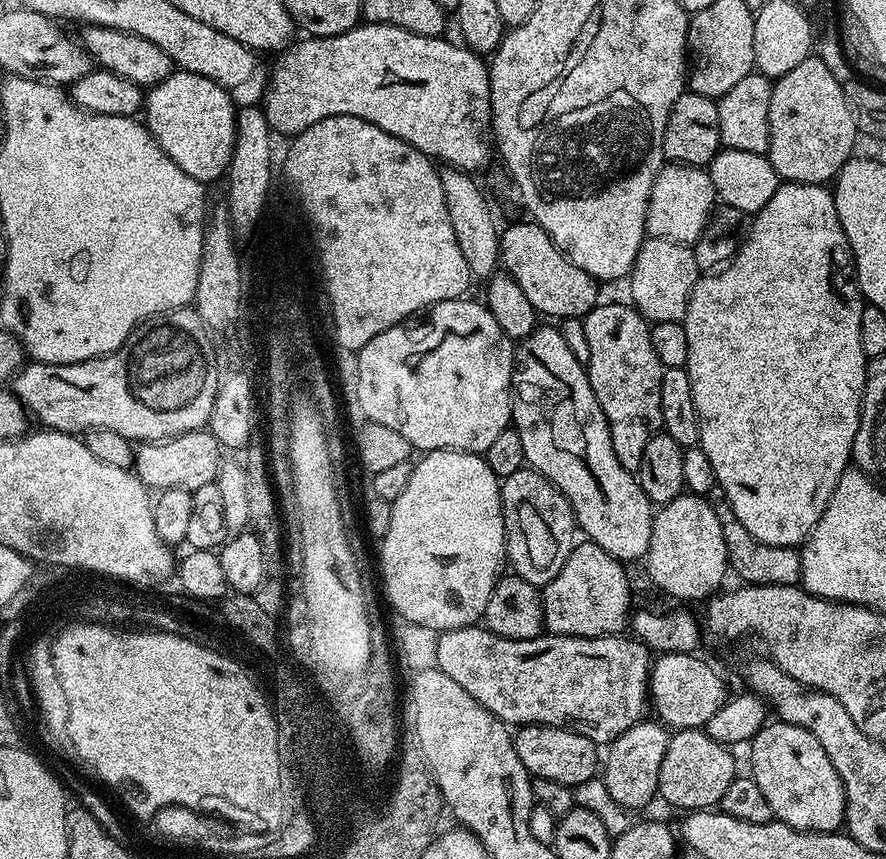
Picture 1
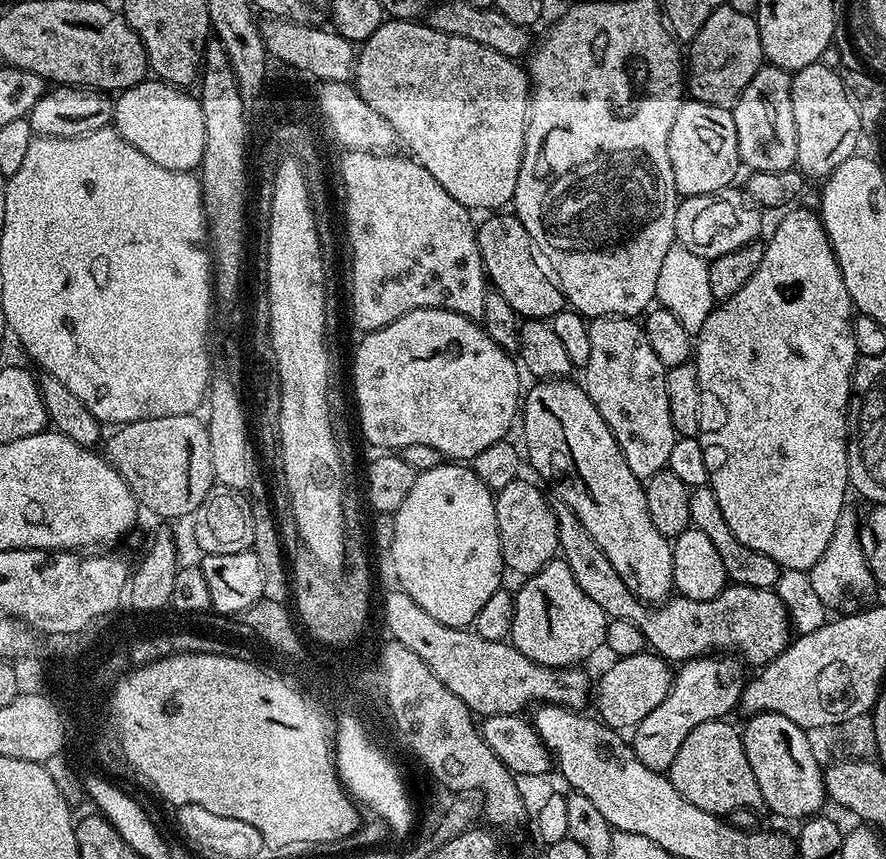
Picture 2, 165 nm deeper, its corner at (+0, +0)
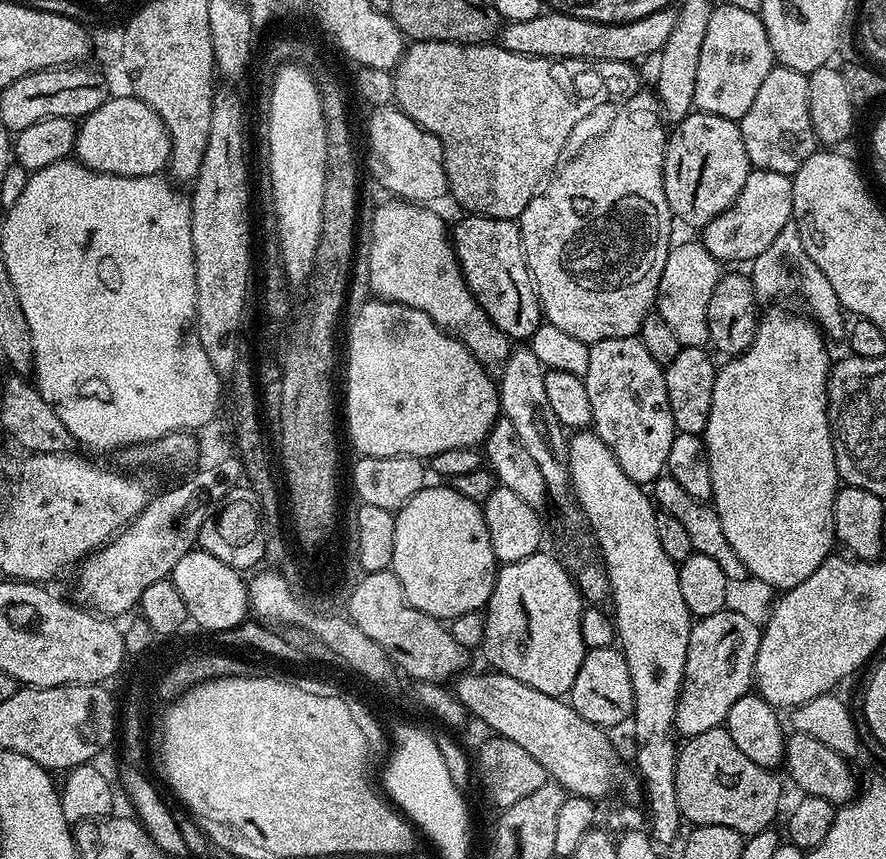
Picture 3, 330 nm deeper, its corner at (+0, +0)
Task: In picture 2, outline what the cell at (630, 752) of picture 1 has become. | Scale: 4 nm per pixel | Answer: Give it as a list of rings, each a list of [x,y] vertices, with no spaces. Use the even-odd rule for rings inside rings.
[[[709,654],[706,656],[695,656],[693,660],[683,661],[678,671],[672,677],[672,689],[662,698],[662,706],[657,706],[642,718],[642,722],[636,725],[630,736],[630,743],[638,762],[650,770],[664,774],[668,767],[674,762],[674,754],[678,754],[678,746],[686,742],[686,734],[694,730],[694,726],[702,726],[707,720],[718,720],[727,717],[728,711],[735,709],[740,702],[740,696],[746,683],[746,675],[740,669],[741,661],[728,654]]]

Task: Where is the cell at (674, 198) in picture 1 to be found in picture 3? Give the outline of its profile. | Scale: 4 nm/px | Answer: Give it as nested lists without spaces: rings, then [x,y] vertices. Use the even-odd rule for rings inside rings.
[[[757,168],[749,171],[746,186],[742,186],[736,201],[703,228],[702,243],[718,261],[751,262],[770,246],[782,228],[791,220],[792,177],[774,174],[774,170]]]

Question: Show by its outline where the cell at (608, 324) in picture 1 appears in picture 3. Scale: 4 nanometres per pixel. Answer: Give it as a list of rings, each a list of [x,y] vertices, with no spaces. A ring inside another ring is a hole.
[[[636,336],[606,338],[591,345],[590,366],[583,378],[590,398],[591,427],[610,446],[626,478],[648,486],[665,475],[677,430],[674,414],[670,414],[664,368],[650,358],[646,346]]]

